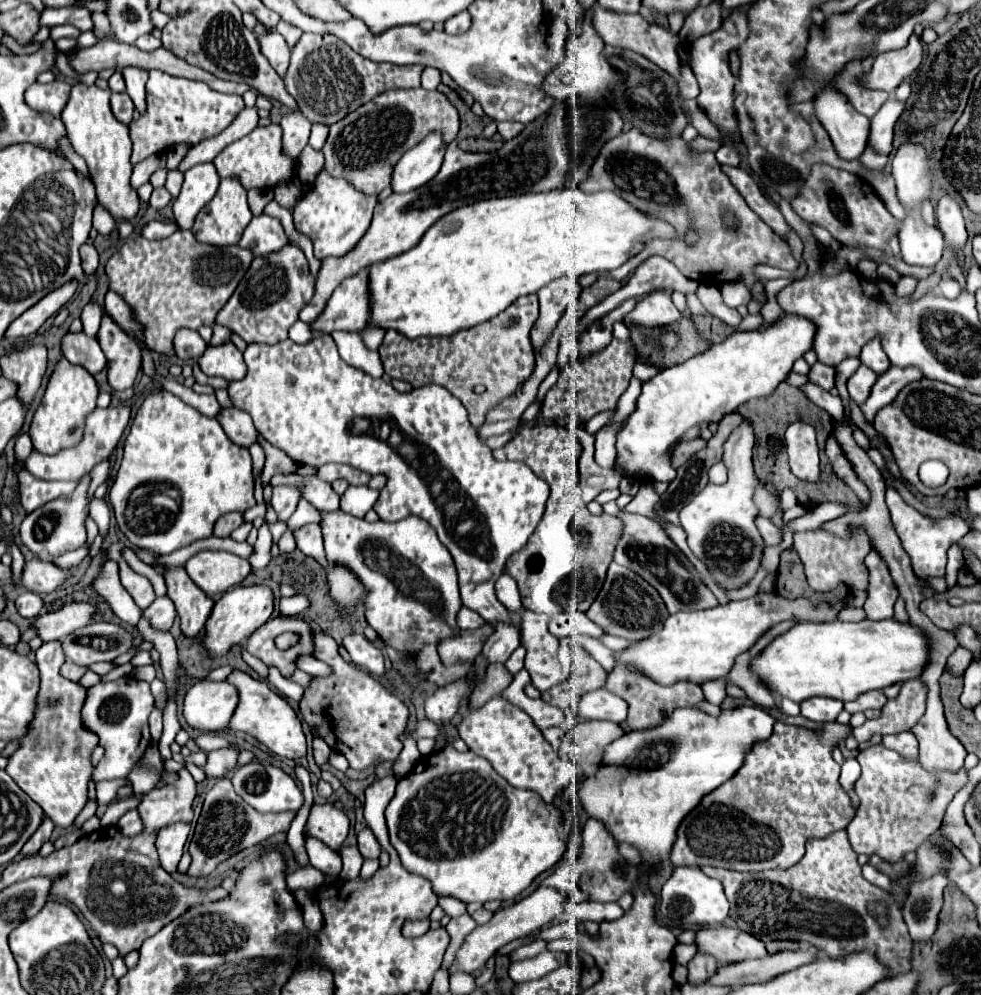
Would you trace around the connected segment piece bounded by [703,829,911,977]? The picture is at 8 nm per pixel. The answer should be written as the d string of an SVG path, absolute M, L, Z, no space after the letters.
M835 831L823 839L807 841L803 859L791 869L771 869L761 873L739 873L715 867L703 867L709 877L723 883L731 903L729 917L741 929L769 943L775 939L793 939L811 943L833 959L843 959L851 953L875 953L879 963L889 971L889 977L911 971L911 937L901 911L889 905L889 925L879 927L867 913L869 901L887 899L889 893L871 885L861 875L857 853L851 851L847 831Z

